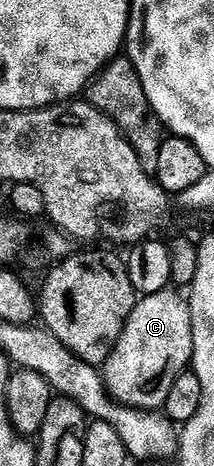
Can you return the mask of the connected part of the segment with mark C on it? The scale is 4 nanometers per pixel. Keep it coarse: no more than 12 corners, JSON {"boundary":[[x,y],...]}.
{"boundary":[[141,296],[104,363],[121,406],[161,410],[191,364],[185,296]]}

